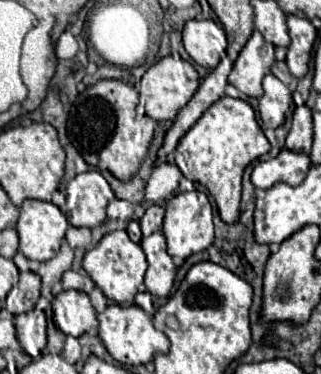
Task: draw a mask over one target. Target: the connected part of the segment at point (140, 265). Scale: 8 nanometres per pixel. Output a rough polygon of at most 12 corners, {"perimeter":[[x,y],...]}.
{"perimeter":[[112,231],[82,267],[108,299],[132,303],[146,255]]}

